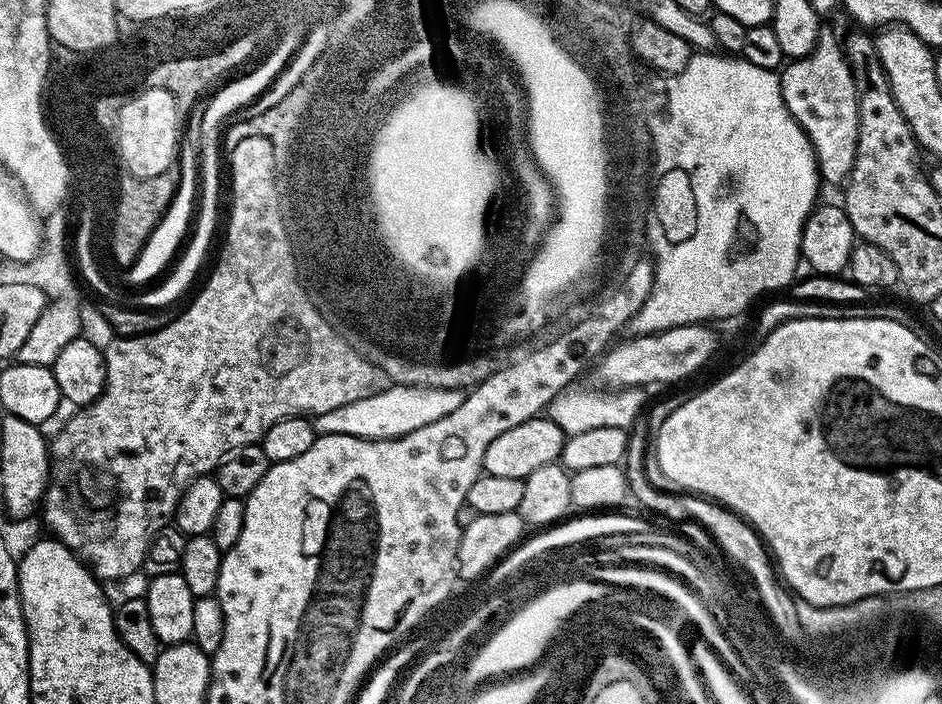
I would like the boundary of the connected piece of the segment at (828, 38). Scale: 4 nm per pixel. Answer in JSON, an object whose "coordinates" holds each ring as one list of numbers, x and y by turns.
{"coordinates":[[821,31,814,50,793,59,779,77,782,98,790,114,816,150,821,177,827,183,829,180,837,186,843,185,852,172,858,146,858,102,856,83,838,36,836,40,834,33]]}

